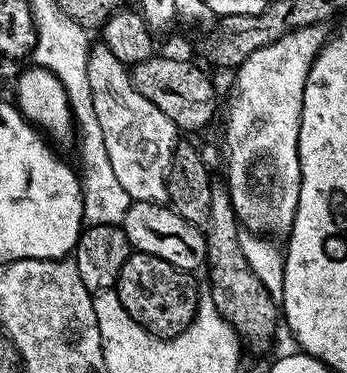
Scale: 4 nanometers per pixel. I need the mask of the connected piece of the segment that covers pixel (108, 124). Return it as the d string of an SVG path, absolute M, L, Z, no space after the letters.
M99 42L90 49L88 54L89 85L93 92L94 113L97 114L98 125L105 138L106 153L109 154L110 165L113 166L121 187L129 194L132 201L153 202L162 204L167 200L167 171L175 153L177 143L177 129L173 121L165 118L137 86L133 86L128 65L123 64L114 56L106 44Z

